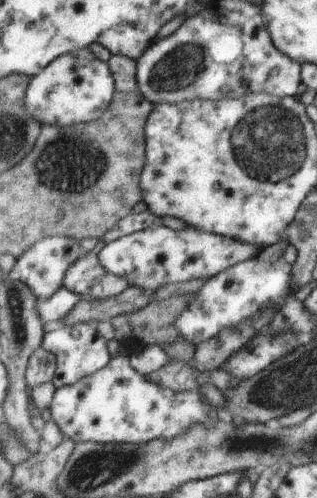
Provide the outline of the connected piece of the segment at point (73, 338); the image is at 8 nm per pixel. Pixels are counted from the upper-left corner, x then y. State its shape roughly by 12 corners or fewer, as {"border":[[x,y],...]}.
{"border":[[97,324],[49,332],[54,384],[70,386],[114,358]]}

